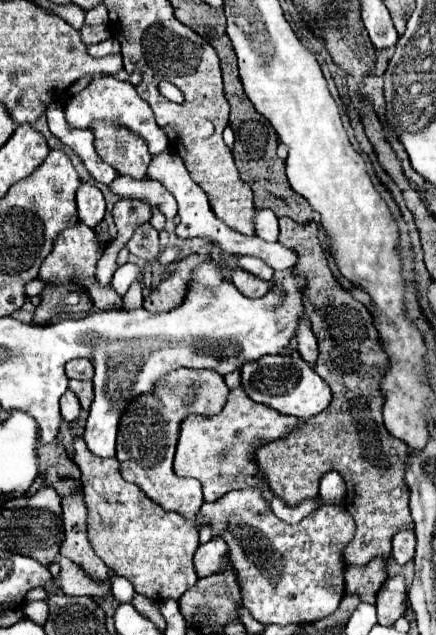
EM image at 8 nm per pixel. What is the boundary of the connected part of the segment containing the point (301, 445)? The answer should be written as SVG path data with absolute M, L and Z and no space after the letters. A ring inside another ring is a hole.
M279 218L279 244L291 248L297 252L297 264L293 266L293 274L305 276L305 288L303 288L303 302L305 302L305 316L311 320L311 330L317 336L319 342L319 356L315 362L317 374L329 382L333 400L329 408L325 408L321 414L309 418L303 422L303 426L297 426L287 436L281 436L269 444L263 444L255 452L257 468L261 470L263 478L269 480L269 488L277 498L281 498L285 504L295 506L305 500L317 498L319 492L319 480L327 472L339 472L347 484L347 504L345 510L355 520L355 536L343 550L343 562L353 566L363 566L375 556L383 556L385 552L391 552L391 538L397 532L397 528L413 528L413 520L409 514L409 490L405 486L405 458L407 458L407 444L399 438L393 438L381 418L383 410L383 390L381 382L385 372L389 370L389 360L385 350L381 350L381 338L373 324L373 316L369 310L357 302L333 276L325 250L319 242L319 228L315 222L309 222L305 226L299 226L297 222L289 218Z

